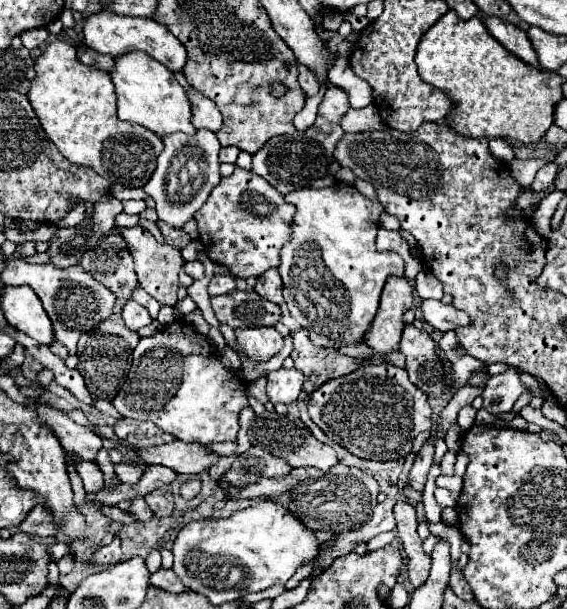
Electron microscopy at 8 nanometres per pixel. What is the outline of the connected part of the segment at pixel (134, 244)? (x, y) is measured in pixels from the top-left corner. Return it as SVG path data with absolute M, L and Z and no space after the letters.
M135 225L135 227L129 227L129 229L121 229L121 237L125 239L127 247L129 247L129 253L133 255L133 261L135 261L135 273L139 277L139 285L151 295L155 297L161 305L175 305L177 303L177 289L179 289L179 269L183 267L183 257L177 249L173 249L171 245L161 245L155 241L155 237Z

